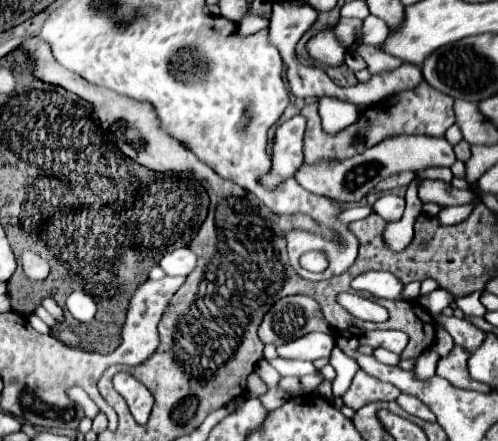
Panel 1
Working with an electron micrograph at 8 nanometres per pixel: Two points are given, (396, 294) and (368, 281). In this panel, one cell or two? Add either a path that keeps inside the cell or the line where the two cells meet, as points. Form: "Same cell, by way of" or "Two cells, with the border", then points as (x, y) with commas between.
Same cell, by way of (382, 287)

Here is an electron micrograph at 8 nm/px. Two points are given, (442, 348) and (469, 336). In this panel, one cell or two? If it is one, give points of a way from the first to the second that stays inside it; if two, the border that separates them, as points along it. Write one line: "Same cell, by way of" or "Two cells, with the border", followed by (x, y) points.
Two cells, with the border (439, 323), (443, 324), (445, 326), (445, 329), (449, 332), (449, 335), (451, 335), (452, 340), (454, 341), (454, 346)

